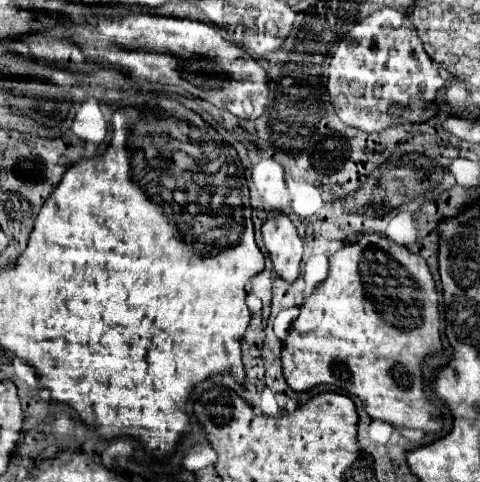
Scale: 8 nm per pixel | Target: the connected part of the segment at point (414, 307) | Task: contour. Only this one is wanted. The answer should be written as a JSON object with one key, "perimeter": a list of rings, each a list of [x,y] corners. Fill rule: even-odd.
{"perimeter":[[[364,234],[356,244],[344,244],[334,256],[330,256],[330,272],[328,278],[324,282],[320,282],[314,292],[306,298],[306,302],[300,306],[300,316],[298,320],[292,324],[286,344],[282,348],[282,368],[284,368],[284,378],[288,382],[288,386],[294,392],[306,392],[318,384],[336,384],[336,388],[358,396],[364,404],[364,410],[370,418],[374,420],[382,420],[382,422],[390,422],[391,425],[398,427],[404,426],[406,418],[416,416],[416,410],[420,406],[424,406],[424,384],[422,384],[422,362],[426,356],[436,354],[442,350],[442,342],[440,342],[440,312],[438,312],[438,292],[436,292],[436,284],[434,278],[428,270],[426,260],[420,254],[410,252],[408,248],[388,240],[388,238],[378,238],[376,234]]]}

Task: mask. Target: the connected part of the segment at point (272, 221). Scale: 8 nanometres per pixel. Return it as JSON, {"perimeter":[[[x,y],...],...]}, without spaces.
{"perimeter":[[[276,214],[262,224],[262,240],[274,264],[274,272],[284,282],[292,284],[300,276],[302,240],[288,216]]]}

